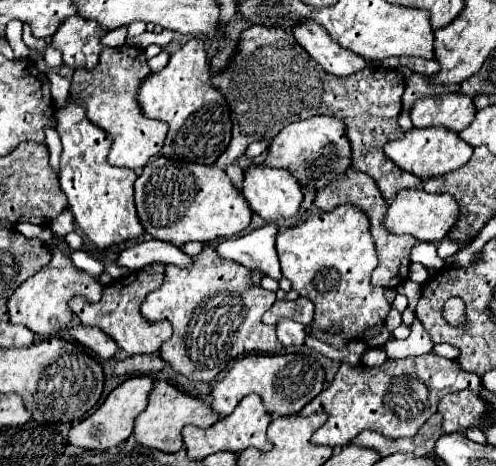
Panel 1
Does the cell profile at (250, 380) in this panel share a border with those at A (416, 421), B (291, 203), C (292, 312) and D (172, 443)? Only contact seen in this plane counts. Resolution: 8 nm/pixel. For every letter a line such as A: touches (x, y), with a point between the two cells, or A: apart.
A: touches (313, 399)
B: apart
C: apart
D: touches (214, 410)

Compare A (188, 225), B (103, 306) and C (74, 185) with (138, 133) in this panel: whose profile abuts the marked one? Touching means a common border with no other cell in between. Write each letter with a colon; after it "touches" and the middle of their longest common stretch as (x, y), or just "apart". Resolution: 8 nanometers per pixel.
A: touches (149, 161)
B: apart
C: touches (105, 132)

